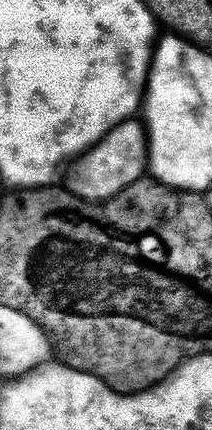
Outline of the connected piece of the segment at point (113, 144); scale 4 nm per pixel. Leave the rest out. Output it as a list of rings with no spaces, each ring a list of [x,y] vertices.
[[[126,121],[118,125],[68,168],[70,171],[67,189],[75,197],[79,197],[82,204],[108,203],[119,193],[126,191],[132,183],[142,178],[144,171],[141,170],[146,170],[147,167],[147,153],[142,142],[141,145],[139,143],[139,133],[141,131],[142,134],[143,127],[140,122],[139,124],[133,122]]]

